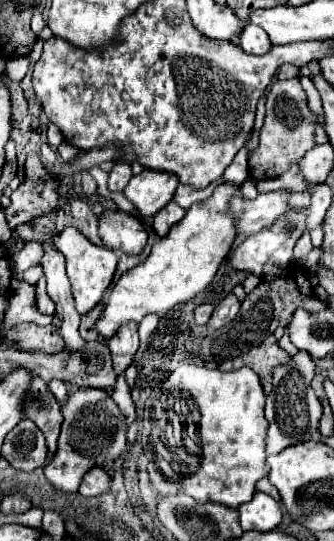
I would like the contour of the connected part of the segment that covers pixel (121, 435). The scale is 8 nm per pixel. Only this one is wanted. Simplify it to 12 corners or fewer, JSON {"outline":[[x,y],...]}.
{"outline":[[103,389],[63,407],[59,449],[45,465],[55,491],[127,447],[125,417]]}

